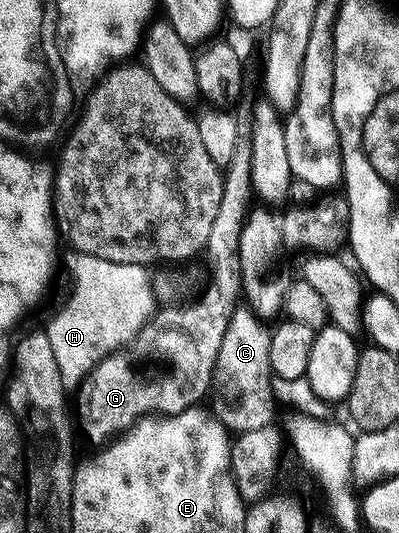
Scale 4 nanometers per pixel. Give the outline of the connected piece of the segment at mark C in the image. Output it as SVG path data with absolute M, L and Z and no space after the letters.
M248 307L236 309L229 320L218 352L217 365L231 376L238 388L238 404L235 410L222 414L225 427L241 434L271 425L274 418L276 399L272 392L269 368L269 329Z

